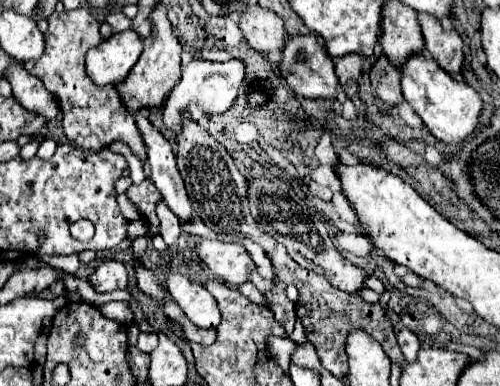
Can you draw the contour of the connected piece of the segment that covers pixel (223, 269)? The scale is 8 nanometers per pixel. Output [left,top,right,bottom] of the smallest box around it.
[198,241,256,287]

